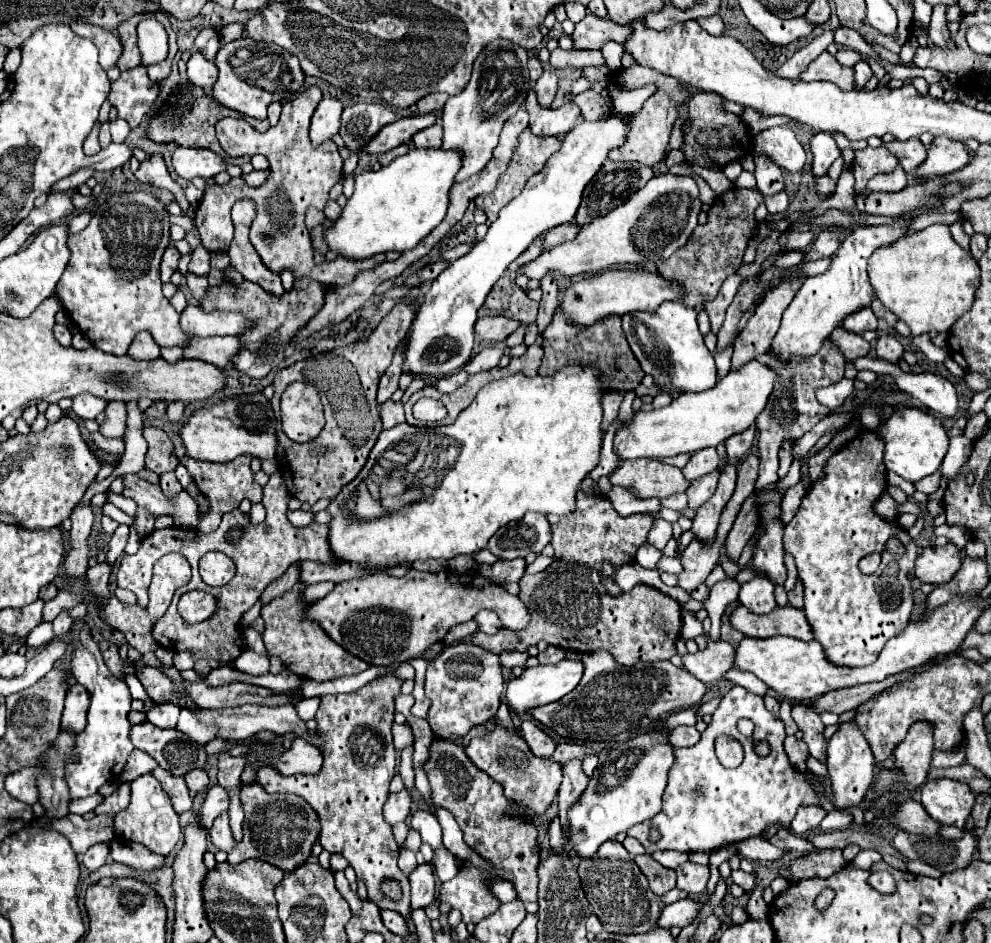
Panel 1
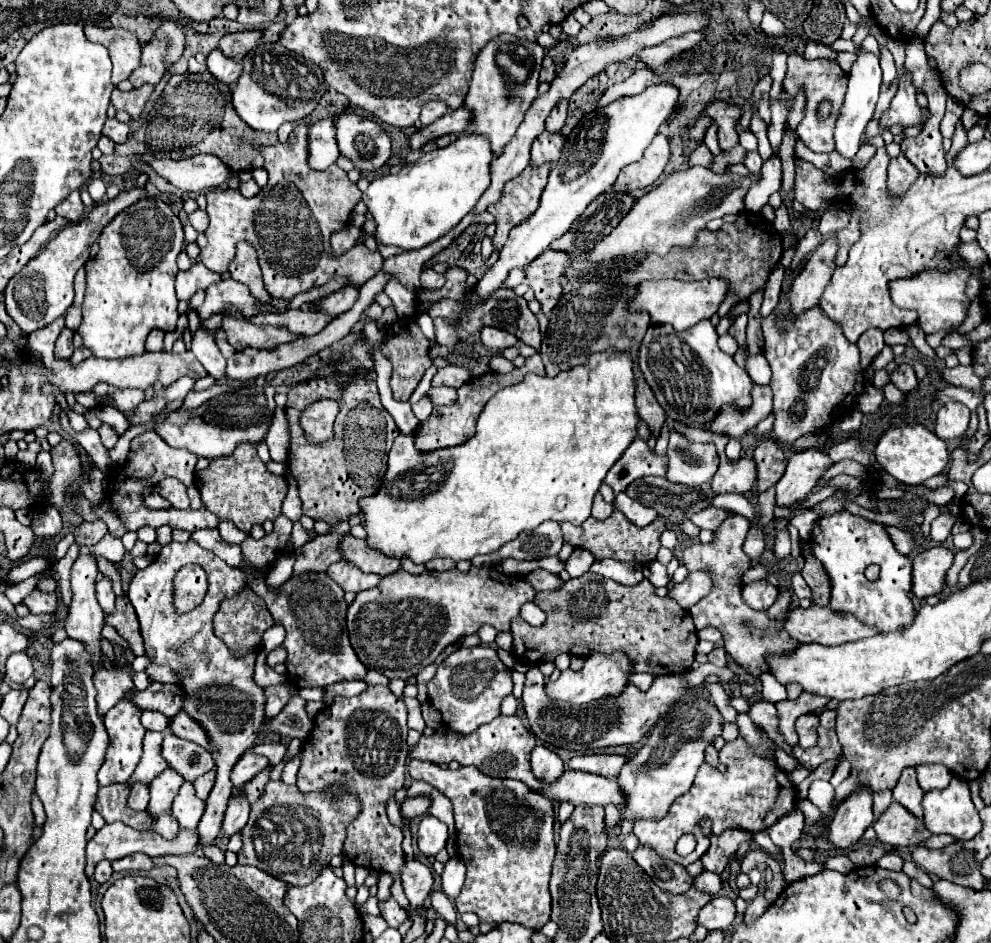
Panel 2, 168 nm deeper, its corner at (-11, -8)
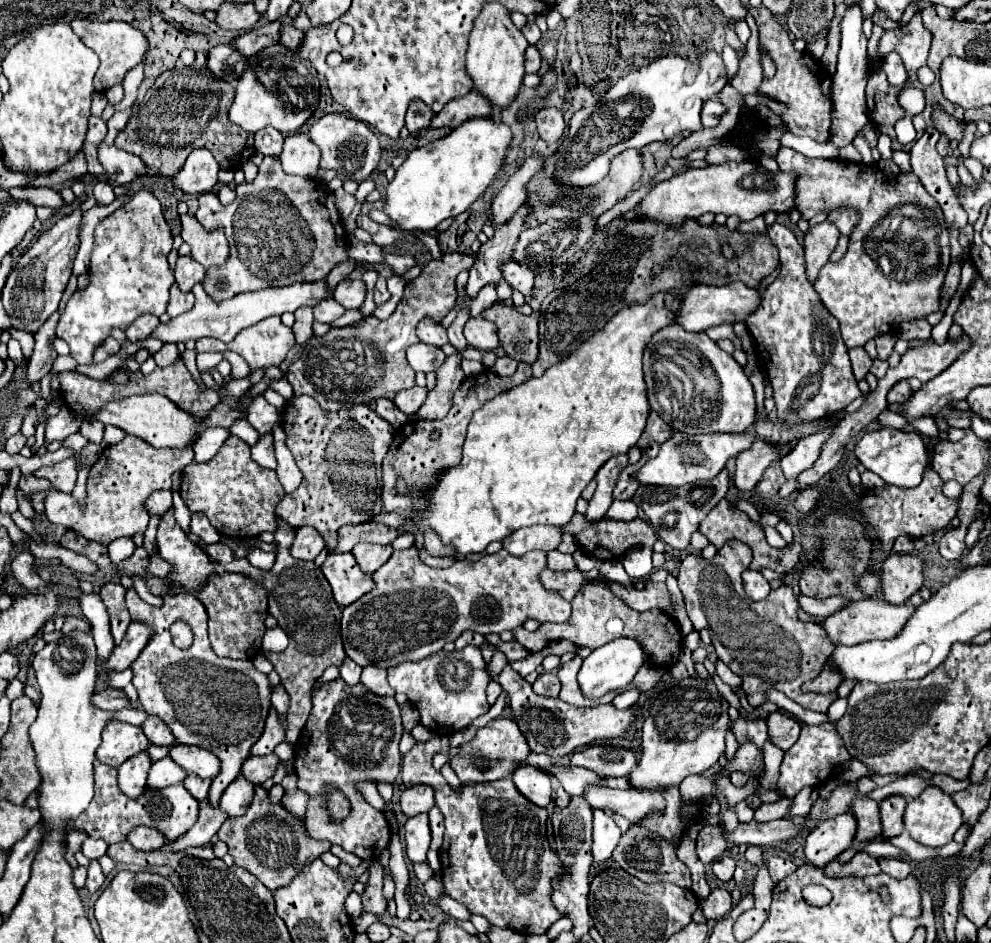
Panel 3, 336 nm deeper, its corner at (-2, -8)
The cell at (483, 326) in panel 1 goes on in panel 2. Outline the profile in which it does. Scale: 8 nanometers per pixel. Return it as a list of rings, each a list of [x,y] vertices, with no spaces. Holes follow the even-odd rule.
[[[482,328],[482,344],[492,350],[504,350],[518,344],[518,338],[500,328]]]

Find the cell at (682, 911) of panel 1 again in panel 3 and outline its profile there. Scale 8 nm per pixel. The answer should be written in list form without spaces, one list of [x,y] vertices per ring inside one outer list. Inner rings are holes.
[[[713,888],[711,894],[703,900],[703,914],[707,920],[719,920],[719,916],[725,916],[733,906],[731,892],[727,888]]]

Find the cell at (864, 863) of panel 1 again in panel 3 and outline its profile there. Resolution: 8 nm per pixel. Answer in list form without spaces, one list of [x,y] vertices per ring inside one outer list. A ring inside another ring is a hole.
[[[881,858],[879,866],[881,866],[881,870],[885,874],[889,874],[895,880],[905,880],[911,874],[909,864],[905,860],[901,860],[901,858]]]

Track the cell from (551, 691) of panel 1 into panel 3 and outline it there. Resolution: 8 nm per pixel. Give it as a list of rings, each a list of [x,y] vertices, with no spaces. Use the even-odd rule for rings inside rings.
[[[617,638],[617,640],[611,640],[609,644],[597,648],[591,652],[589,658],[583,660],[583,666],[579,670],[579,686],[581,686],[581,692],[587,696],[587,698],[601,698],[603,694],[611,692],[611,690],[619,690],[623,686],[627,686],[633,676],[637,674],[637,670],[643,666],[645,658],[643,658],[643,648],[637,640],[633,638]]]

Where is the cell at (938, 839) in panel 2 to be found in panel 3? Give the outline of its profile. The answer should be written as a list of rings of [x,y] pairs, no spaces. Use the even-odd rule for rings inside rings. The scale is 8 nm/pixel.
[[[877,840],[867,842],[867,844],[861,848],[861,852],[869,854],[869,856],[875,858],[875,860],[879,860],[879,858],[883,858],[883,856],[895,856],[895,858],[903,858],[903,856],[905,856],[905,852],[899,850],[899,848],[895,848],[893,844],[889,844],[889,842],[877,842]]]

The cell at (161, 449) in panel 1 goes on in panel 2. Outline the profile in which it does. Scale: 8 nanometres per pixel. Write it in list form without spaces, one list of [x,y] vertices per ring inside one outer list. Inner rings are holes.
[[[146,430],[144,434],[136,436],[132,440],[132,446],[130,450],[134,452],[132,460],[128,466],[118,466],[112,470],[112,478],[118,482],[118,486],[114,490],[108,490],[106,492],[106,500],[102,502],[102,506],[92,512],[92,504],[90,500],[86,500],[82,494],[76,494],[74,492],[74,498],[76,498],[76,508],[78,512],[84,516],[84,520],[104,520],[108,524],[108,530],[114,534],[114,536],[122,536],[124,532],[128,530],[138,530],[140,526],[152,526],[152,528],[158,528],[162,524],[168,524],[170,528],[180,528],[180,530],[198,530],[198,528],[214,528],[218,524],[218,518],[210,512],[210,510],[203,508],[200,510],[193,510],[191,508],[178,510],[171,508],[169,510],[150,510],[144,506],[142,502],[142,490],[146,486],[154,486],[158,484],[160,480],[168,478],[168,476],[176,476],[180,478],[184,484],[192,484],[194,480],[194,464],[198,460],[196,454],[188,452],[188,450],[176,450],[176,448],[170,448],[154,430]]]

